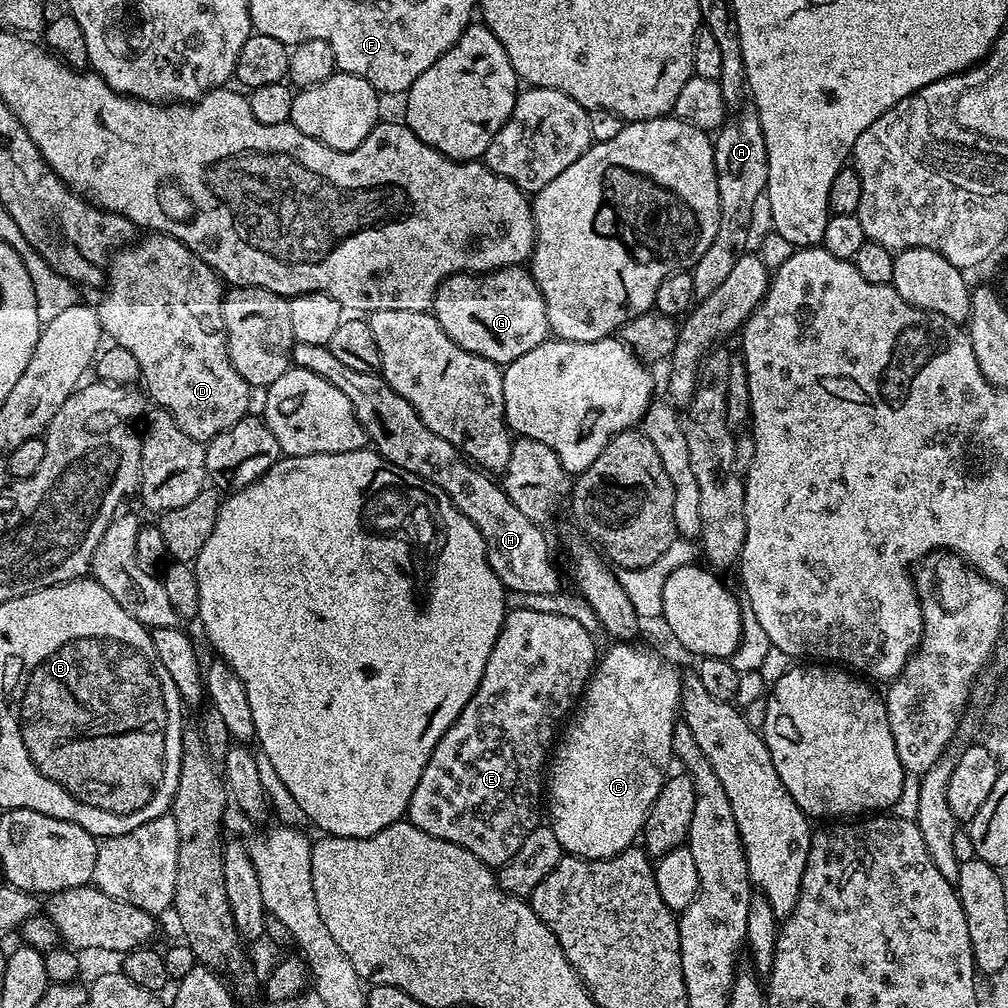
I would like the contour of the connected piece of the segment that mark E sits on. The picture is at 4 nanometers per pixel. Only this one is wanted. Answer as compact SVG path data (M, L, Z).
M516 608L513 612L511 609L504 617L504 625L494 642L494 650L490 650L490 658L486 658L486 670L482 670L482 682L478 682L478 690L474 690L470 702L466 702L462 714L458 714L450 730L442 734L438 746L434 746L434 754L430 754L426 770L422 770L422 778L418 778L418 786L414 786L414 794L410 798L406 813L408 823L418 826L418 830L426 830L426 834L434 834L434 838L442 838L446 842L454 842L470 850L470 854L474 854L483 864L493 870L510 862L510 858L518 854L518 848L522 846L522 842L526 842L528 835L541 823L542 781L546 776L546 761L549 759L550 749L558 736L556 723L560 719L563 721L575 709L589 680L592 679L597 663L596 644L592 641L592 636L582 621L575 620L572 616L563 616L560 612L543 612L540 608Z

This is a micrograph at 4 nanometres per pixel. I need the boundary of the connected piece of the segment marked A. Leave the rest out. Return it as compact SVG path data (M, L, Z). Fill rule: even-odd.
M740 110L733 118L725 119L714 136L714 166L718 174L718 234L710 242L710 250L698 258L691 268L694 294L701 301L722 282L726 282L734 262L749 251L748 239L752 236L752 215L756 212L756 203L761 203L768 186L768 159L766 158L766 138L762 138L762 122L755 110Z

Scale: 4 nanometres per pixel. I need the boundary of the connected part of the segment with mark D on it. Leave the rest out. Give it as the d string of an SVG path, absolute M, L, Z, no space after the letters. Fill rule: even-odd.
M163 234L145 236L148 236L145 240L137 239L113 252L108 261L104 297L98 303L100 327L115 347L130 350L130 354L138 358L142 384L151 403L172 413L178 426L190 434L190 438L207 442L248 415L250 399L248 383L238 370L234 370L228 353L228 335L224 332L222 314L226 288L220 275L202 262L194 250L178 242L178 238Z

